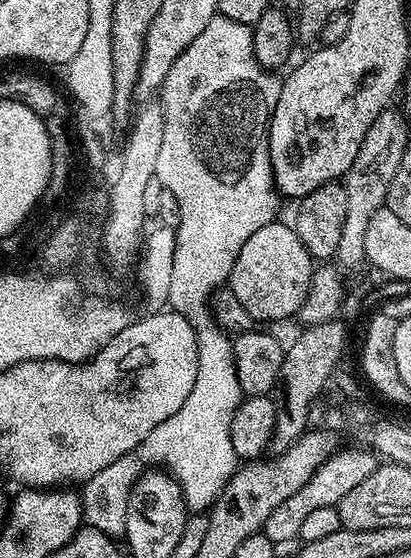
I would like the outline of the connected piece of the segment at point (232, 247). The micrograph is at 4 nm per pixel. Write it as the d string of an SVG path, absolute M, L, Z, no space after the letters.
M213 18L191 44L171 64L171 72L163 80L159 91L159 103L163 114L163 144L160 145L156 176L179 200L179 224L176 226L175 260L172 265L171 288L168 305L181 314L197 334L199 368L195 388L183 402L183 408L175 416L167 416L159 428L145 437L140 446L129 454L119 456L107 468L95 472L91 481L84 483L81 497L81 517L85 526L102 530L117 540L124 535L127 524L129 492L134 482L146 469L147 464L156 464L173 475L181 485L186 500L209 498L216 500L225 483L238 469L239 459L232 447L231 422L243 393L236 374L233 358L233 343L230 335L218 326L210 310L210 297L214 291L229 281L229 273L247 240L267 224L278 221L277 201L279 195L273 184L273 169L269 155L269 121L279 100L282 79L274 71L265 70L255 58L252 29L230 18Z

